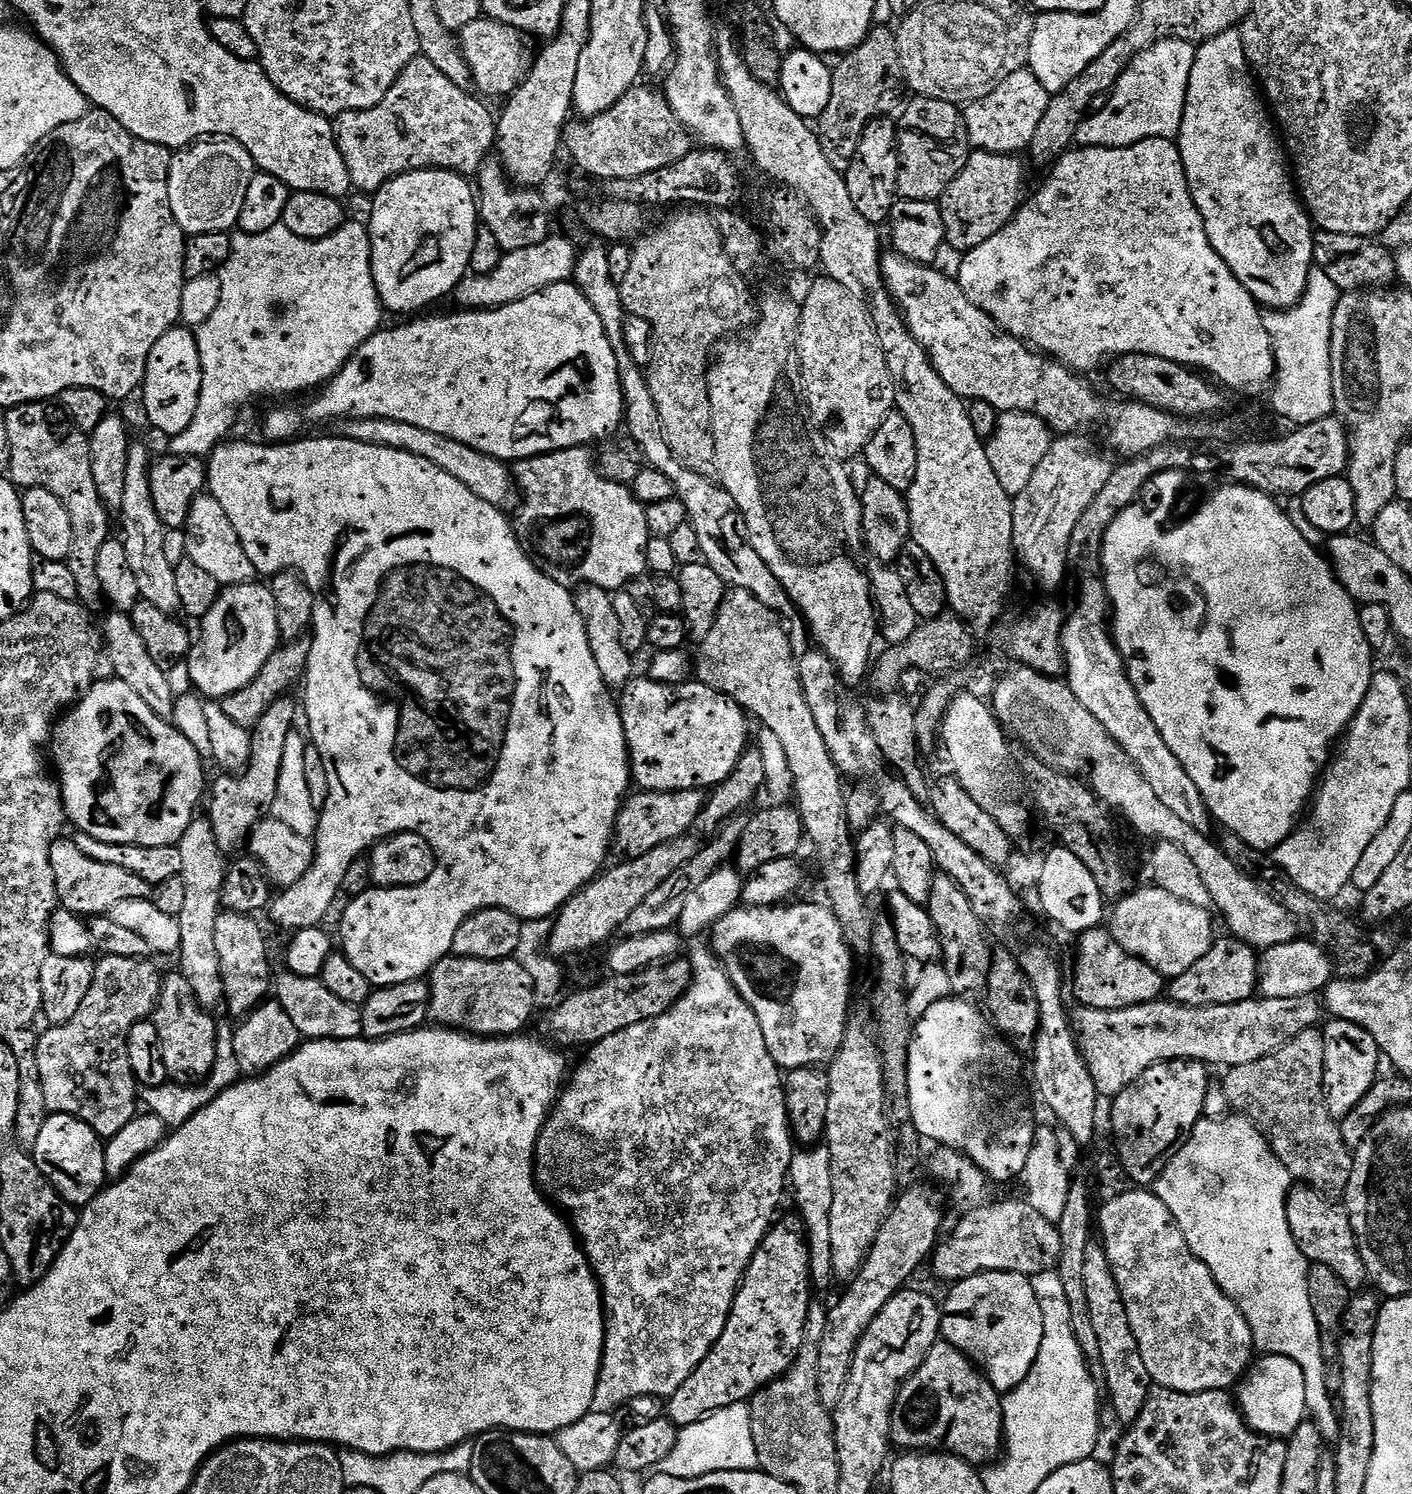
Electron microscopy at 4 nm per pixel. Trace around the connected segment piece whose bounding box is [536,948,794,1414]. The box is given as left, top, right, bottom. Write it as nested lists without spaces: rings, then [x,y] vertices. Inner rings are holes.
[[[704,948],[698,949],[693,956],[690,956],[690,963],[692,965],[692,984],[688,987],[685,996],[674,1006],[670,1006],[670,1010],[666,1010],[666,1014],[662,1014],[658,1018],[650,1018],[646,1022],[638,1022],[638,1026],[618,1030],[618,1034],[610,1034],[610,1038],[602,1038],[602,1042],[593,1044],[587,1049],[586,1055],[588,1057],[577,1068],[575,1065],[571,1069],[570,1079],[565,1083],[536,1143],[536,1185],[553,1204],[559,1206],[566,1213],[584,1253],[588,1256],[588,1261],[592,1263],[592,1273],[596,1275],[596,1281],[600,1284],[600,1292],[604,1295],[604,1357],[600,1363],[598,1386],[594,1390],[594,1402],[592,1403],[592,1411],[594,1412],[611,1414],[615,1408],[620,1408],[623,1404],[624,1407],[631,1405],[633,1400],[643,1396],[670,1397],[678,1390],[678,1386],[682,1386],[682,1382],[686,1382],[686,1378],[690,1378],[690,1374],[699,1366],[702,1358],[706,1358],[706,1354],[710,1354],[714,1342],[718,1342],[718,1338],[728,1321],[732,1303],[736,1297],[736,1292],[740,1288],[740,1282],[744,1279],[744,1271],[747,1270],[752,1256],[764,1241],[765,1234],[772,1227],[774,1223],[772,1215],[775,1214],[776,1207],[779,1206],[780,1199],[784,1196],[784,1190],[786,1194],[786,1185],[789,1183],[789,1172],[794,1153],[794,1137],[792,1129],[788,1127],[788,1111],[786,1110],[786,1098],[784,1097],[785,1077],[782,1075],[782,1070],[774,1062],[770,1050],[766,1050],[766,1038],[762,1038],[762,1026],[758,1026],[758,1018],[754,1014],[754,1010],[750,1010],[748,1003],[740,997],[738,990],[730,982],[728,971],[724,969],[723,963],[719,959],[716,961],[715,954],[707,952]]]

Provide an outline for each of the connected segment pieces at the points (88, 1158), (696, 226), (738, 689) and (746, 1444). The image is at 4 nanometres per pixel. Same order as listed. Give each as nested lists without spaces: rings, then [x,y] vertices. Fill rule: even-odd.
[[[57,1112],[49,1115],[39,1131],[38,1142],[30,1150],[38,1170],[46,1178],[67,1204],[83,1206],[88,1204],[106,1187],[109,1179],[104,1157],[105,1141],[92,1129],[86,1126],[77,1116]]]
[[[704,210],[673,212],[676,213],[665,224],[660,224],[657,228],[655,225],[631,245],[630,270],[626,273],[626,278],[622,278],[620,293],[627,315],[650,322],[652,360],[648,364],[646,375],[650,394],[654,394],[654,406],[658,406],[658,418],[662,418],[662,434],[670,450],[674,450],[685,468],[711,477],[716,466],[716,451],[708,397],[710,353],[725,338],[743,333],[755,325],[758,304],[754,296],[752,300],[752,292],[744,281],[747,280],[745,273],[740,272],[734,262],[730,262],[718,226],[712,221],[711,215]]]
[[[741,588],[725,591],[724,601],[718,610],[718,618],[714,622],[714,630],[710,630],[710,634],[706,634],[706,638],[699,641],[700,653],[695,653],[694,656],[694,676],[699,683],[710,686],[723,696],[731,698],[753,721],[760,720],[759,727],[766,727],[779,737],[783,749],[786,750],[790,772],[793,775],[794,804],[799,811],[800,821],[804,824],[807,839],[816,843],[816,848],[824,859],[824,892],[828,895],[827,907],[831,908],[844,928],[844,937],[847,938],[853,953],[868,954],[872,950],[872,924],[864,917],[866,897],[860,881],[856,879],[856,846],[850,835],[848,812],[844,809],[845,781],[841,777],[838,766],[834,766],[834,758],[830,758],[826,738],[822,738],[814,722],[814,714],[810,714],[810,706],[806,702],[806,694],[802,690],[796,665],[798,656],[792,651],[792,637],[789,629],[780,625],[780,620],[781,617],[766,606],[762,606],[762,602],[754,598],[754,594]]]
[[[747,1403],[726,1406],[676,1433],[674,1450],[660,1463],[661,1476],[698,1478],[715,1472],[755,1472],[759,1469],[758,1450],[754,1446],[752,1410]]]

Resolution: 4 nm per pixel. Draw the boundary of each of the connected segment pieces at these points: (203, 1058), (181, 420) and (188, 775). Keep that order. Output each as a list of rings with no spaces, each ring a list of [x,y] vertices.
[[[179,972],[163,977],[159,1001],[152,1015],[162,1043],[163,1062],[169,1079],[177,1084],[200,1083],[209,1076],[217,1060],[217,1019],[194,998],[190,984]]]
[[[176,330],[167,332],[158,338],[158,342],[154,342],[142,385],[144,412],[149,422],[158,431],[165,432],[168,438],[187,430],[196,417],[196,407],[200,401],[200,355],[191,347],[176,348],[180,340],[178,333]]]
[[[115,678],[97,679],[71,711],[57,719],[50,741],[50,760],[56,763],[67,819],[71,823],[73,820],[79,831],[90,834],[90,838],[98,838],[98,842],[134,846],[179,845],[182,834],[186,834],[190,822],[198,815],[196,807],[199,804],[201,807],[206,796],[205,761],[200,752],[190,746],[190,738],[183,736],[175,723],[154,714],[126,682]]]

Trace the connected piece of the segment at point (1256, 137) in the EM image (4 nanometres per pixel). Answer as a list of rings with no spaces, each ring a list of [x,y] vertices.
[[[1239,31],[1223,32],[1197,47],[1178,143],[1186,182],[1190,186],[1194,206],[1198,214],[1202,214],[1210,246],[1214,246],[1222,262],[1230,266],[1234,278],[1246,286],[1257,304],[1268,310],[1295,306],[1304,296],[1308,276],[1314,267],[1314,225],[1290,175],[1290,164],[1278,139],[1273,117],[1254,83]]]

